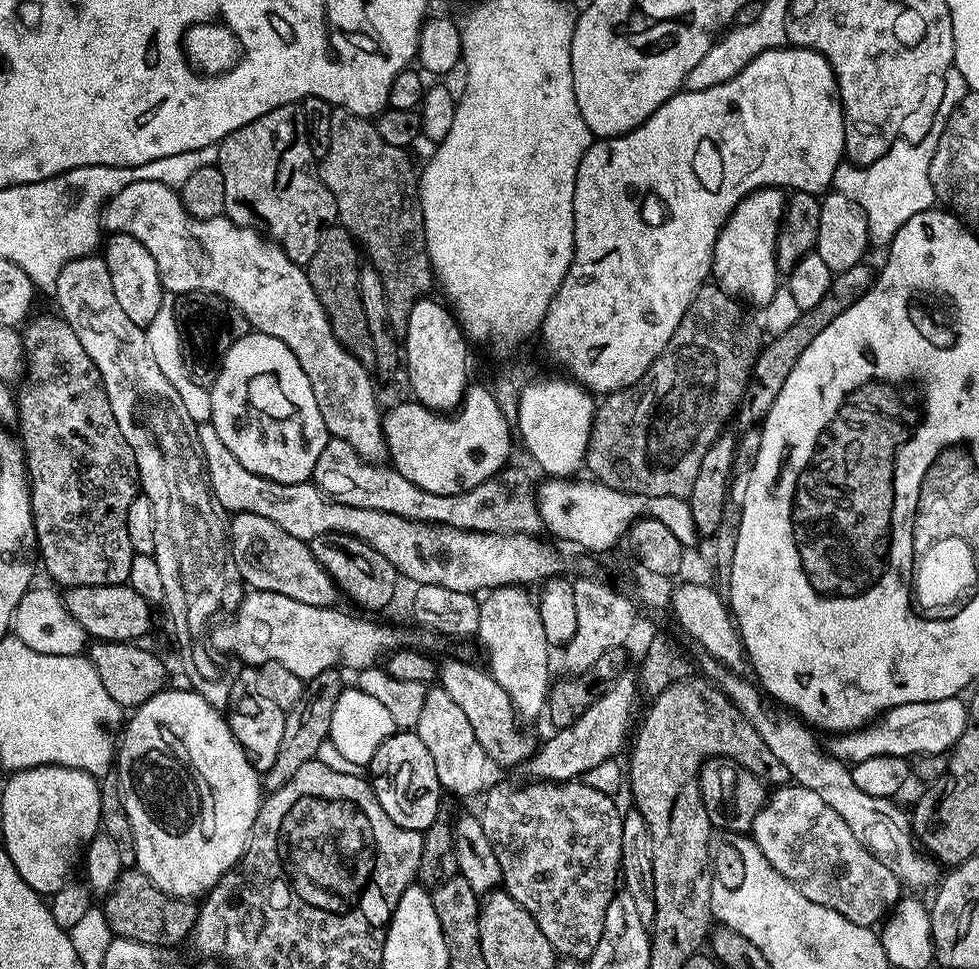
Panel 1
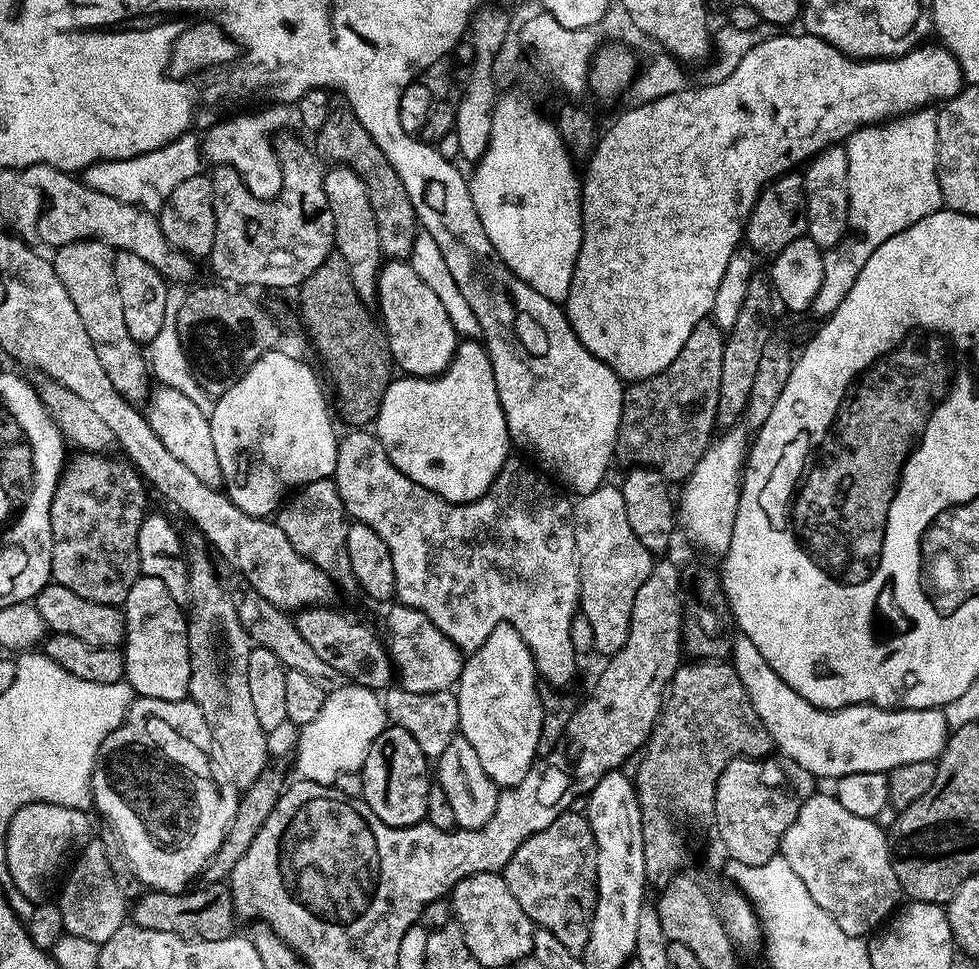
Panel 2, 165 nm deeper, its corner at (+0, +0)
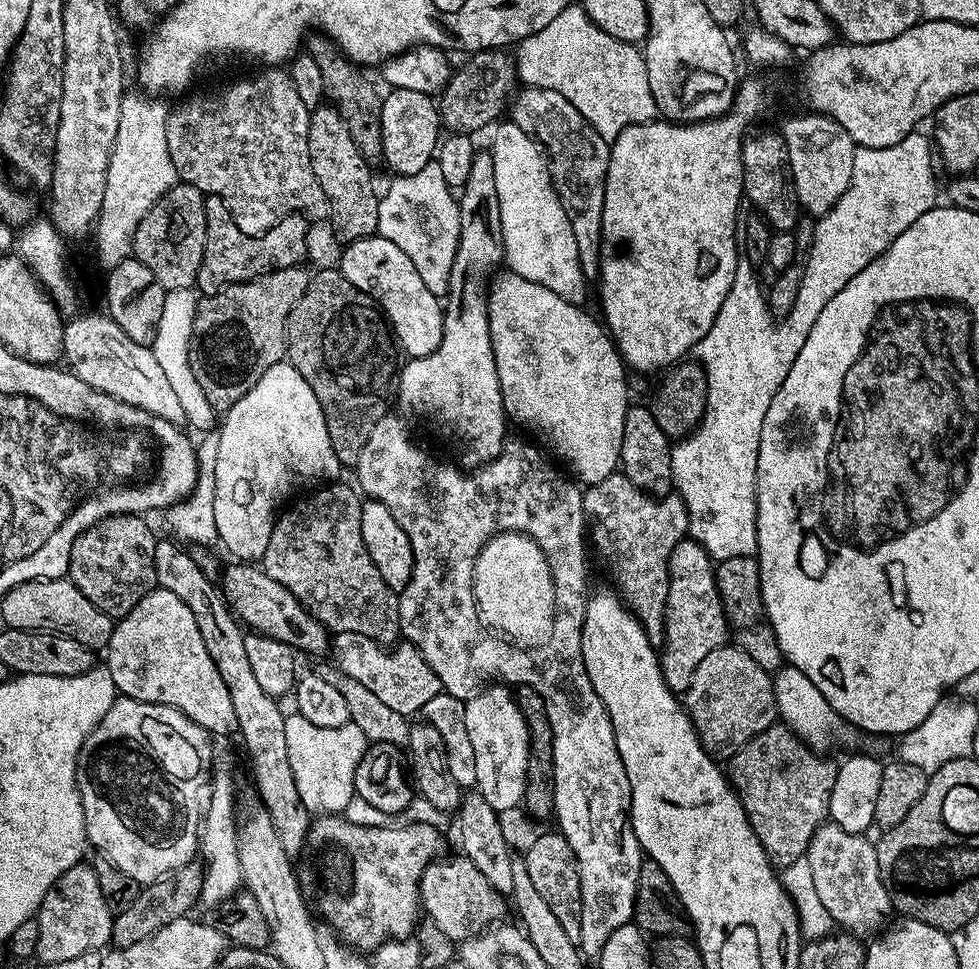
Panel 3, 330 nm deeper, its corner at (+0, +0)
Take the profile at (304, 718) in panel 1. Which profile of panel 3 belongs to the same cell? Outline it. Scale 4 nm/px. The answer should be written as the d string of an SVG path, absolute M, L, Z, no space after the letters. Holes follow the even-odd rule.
M196 862L183 864L180 868L175 868L173 872L154 881L153 884L143 885L138 898L134 898L130 906L121 908L115 913L111 943L117 948L132 946L134 942L142 942L142 938L150 938L150 934L162 930L162 926L170 926L170 922L185 919L191 913L188 911L195 904L201 903L204 868L198 864Z

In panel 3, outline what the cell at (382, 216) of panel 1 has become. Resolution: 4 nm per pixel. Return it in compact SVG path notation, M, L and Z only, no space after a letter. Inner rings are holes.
M312 34L306 40L307 55L318 62L324 83L324 95L341 115L350 135L360 153L370 162L379 161L382 157L382 122L380 121L380 106L382 92L379 92L366 77L361 69L348 59L333 40L323 34Z

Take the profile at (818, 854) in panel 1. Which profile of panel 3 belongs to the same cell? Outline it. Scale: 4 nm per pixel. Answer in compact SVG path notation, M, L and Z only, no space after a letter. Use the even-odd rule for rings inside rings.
M825 822L814 834L806 853L810 870L814 873L814 888L818 890L818 898L822 898L822 906L826 906L841 929L857 938L872 938L885 931L889 923L888 915L894 912L878 870L876 845L868 838L859 832L842 830L842 826Z

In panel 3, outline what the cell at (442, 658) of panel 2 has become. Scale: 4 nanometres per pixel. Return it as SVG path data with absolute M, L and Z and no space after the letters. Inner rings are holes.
M337 632L331 641L330 652L336 655L335 667L357 682L362 682L362 686L367 686L380 701L386 702L386 706L398 710L398 714L403 716L412 718L415 712L416 715L423 713L426 702L442 690L438 674L430 670L426 658L422 658L420 651L410 643L400 642L389 650L366 638L366 634Z

